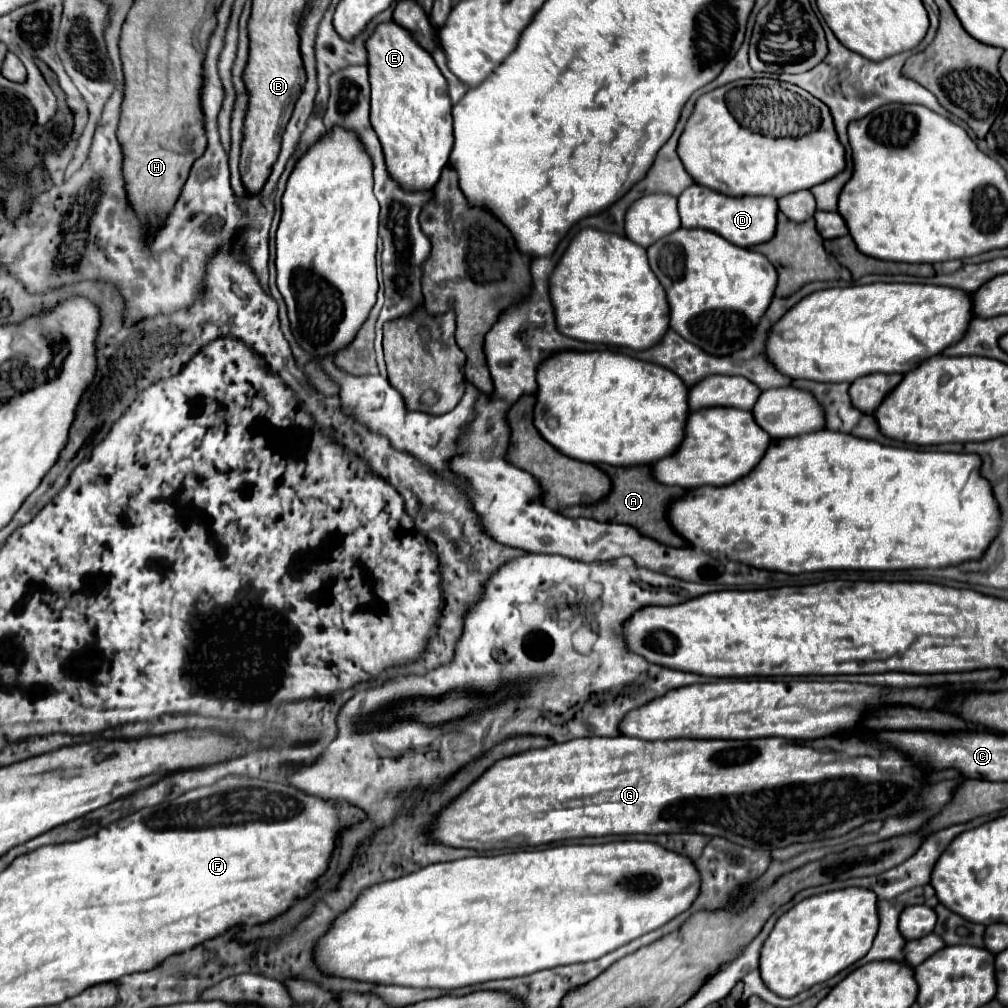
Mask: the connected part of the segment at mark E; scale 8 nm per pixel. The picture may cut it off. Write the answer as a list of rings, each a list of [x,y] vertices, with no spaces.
[[[382,23],[366,41],[372,85],[370,121],[382,143],[386,169],[406,191],[430,191],[448,163],[454,137],[448,85],[432,55],[424,51],[406,29]]]

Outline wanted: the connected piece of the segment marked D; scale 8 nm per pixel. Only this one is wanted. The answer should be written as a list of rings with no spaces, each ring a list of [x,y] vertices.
[[[702,185],[684,189],[678,197],[678,213],[682,227],[714,231],[738,247],[754,247],[770,241],[778,223],[778,205],[774,197],[728,197]]]

